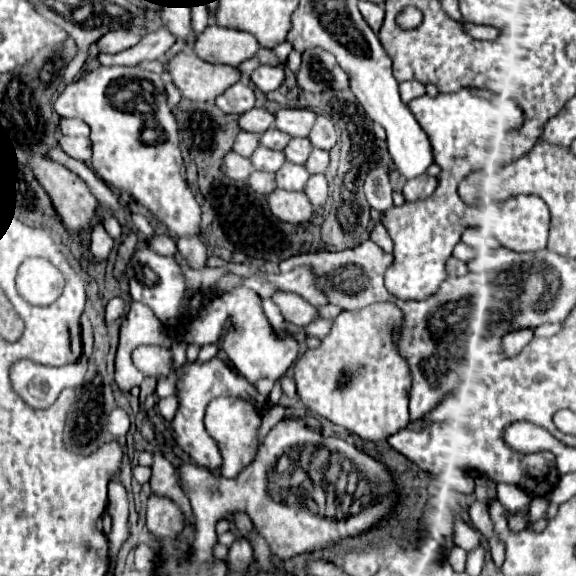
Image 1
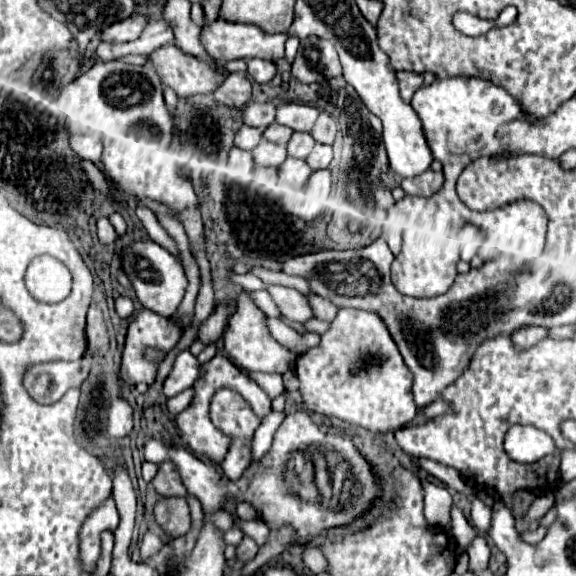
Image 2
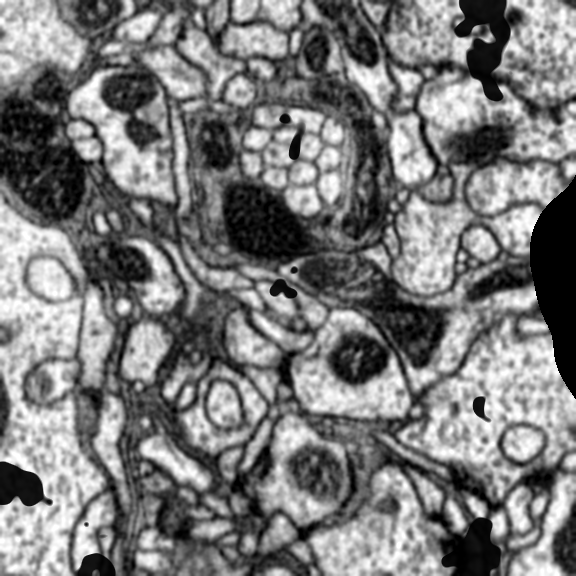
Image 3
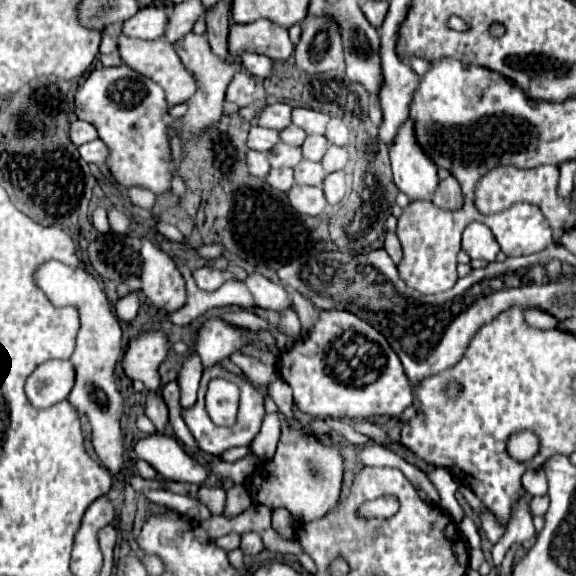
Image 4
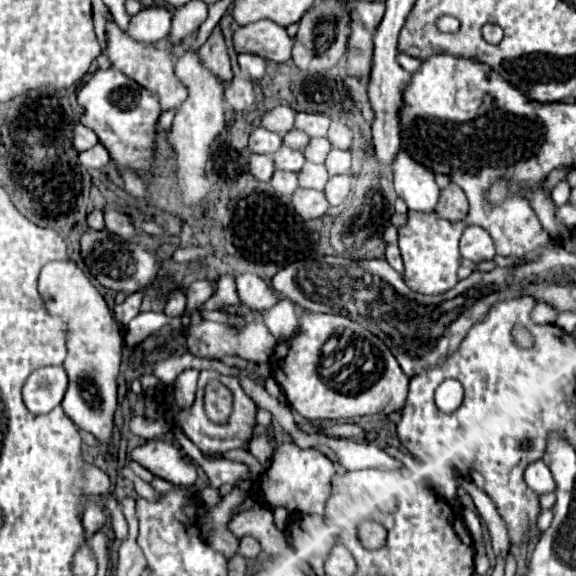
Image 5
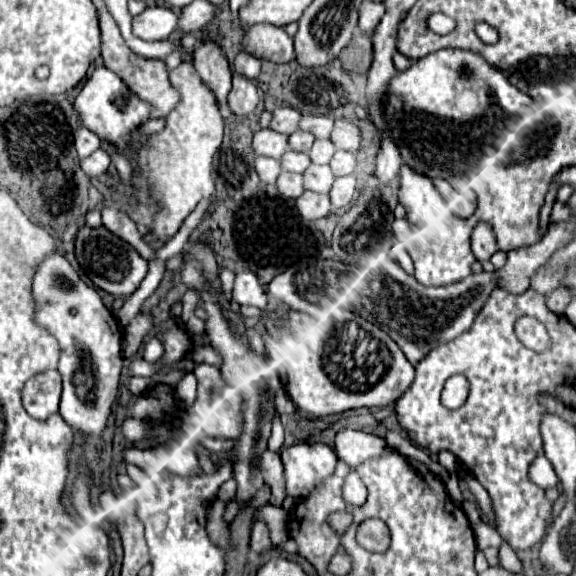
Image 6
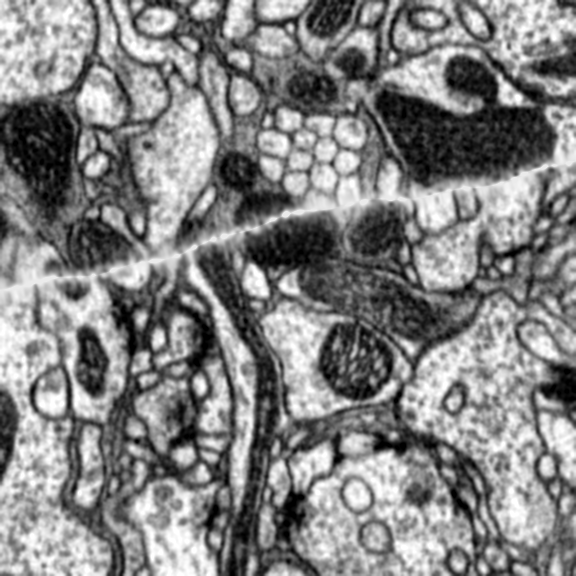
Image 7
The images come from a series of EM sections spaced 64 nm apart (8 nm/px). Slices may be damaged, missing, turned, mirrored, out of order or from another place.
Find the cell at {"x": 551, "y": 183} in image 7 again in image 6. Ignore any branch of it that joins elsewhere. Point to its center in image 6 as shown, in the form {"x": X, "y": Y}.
{"x": 573, "y": 175}

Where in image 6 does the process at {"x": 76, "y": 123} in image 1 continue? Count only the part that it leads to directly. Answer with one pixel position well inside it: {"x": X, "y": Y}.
{"x": 87, "y": 141}

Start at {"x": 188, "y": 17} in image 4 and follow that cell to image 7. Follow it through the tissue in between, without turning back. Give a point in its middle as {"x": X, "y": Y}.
{"x": 204, "y": 9}

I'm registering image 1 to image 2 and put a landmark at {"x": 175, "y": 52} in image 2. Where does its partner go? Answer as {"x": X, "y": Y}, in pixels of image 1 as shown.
{"x": 178, "y": 58}

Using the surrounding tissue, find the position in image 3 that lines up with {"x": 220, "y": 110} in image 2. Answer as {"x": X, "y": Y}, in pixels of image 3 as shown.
{"x": 224, "y": 111}

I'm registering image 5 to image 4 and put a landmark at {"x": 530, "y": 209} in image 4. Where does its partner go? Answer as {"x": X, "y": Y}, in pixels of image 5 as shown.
{"x": 527, "y": 212}

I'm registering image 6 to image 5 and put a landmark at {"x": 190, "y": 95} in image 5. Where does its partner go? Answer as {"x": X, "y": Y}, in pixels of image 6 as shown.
{"x": 189, "y": 96}

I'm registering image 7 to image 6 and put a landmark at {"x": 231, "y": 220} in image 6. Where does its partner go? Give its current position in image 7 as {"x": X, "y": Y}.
{"x": 230, "y": 219}

